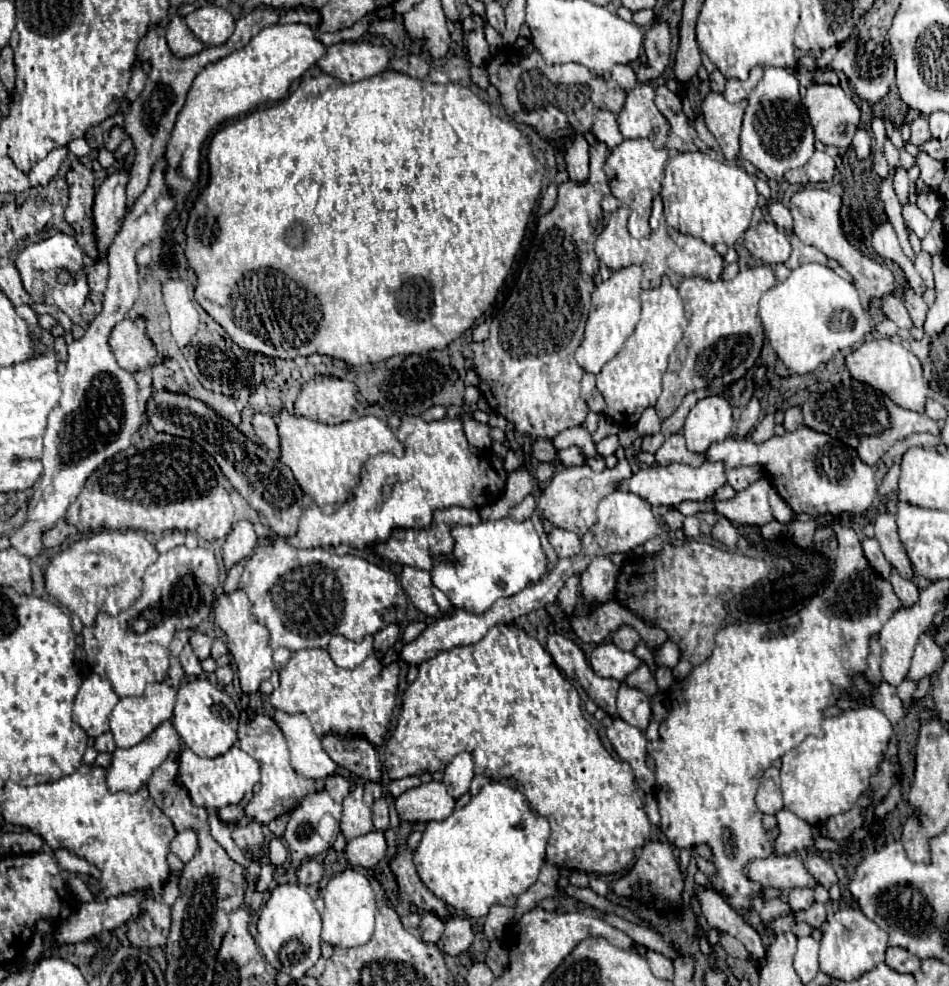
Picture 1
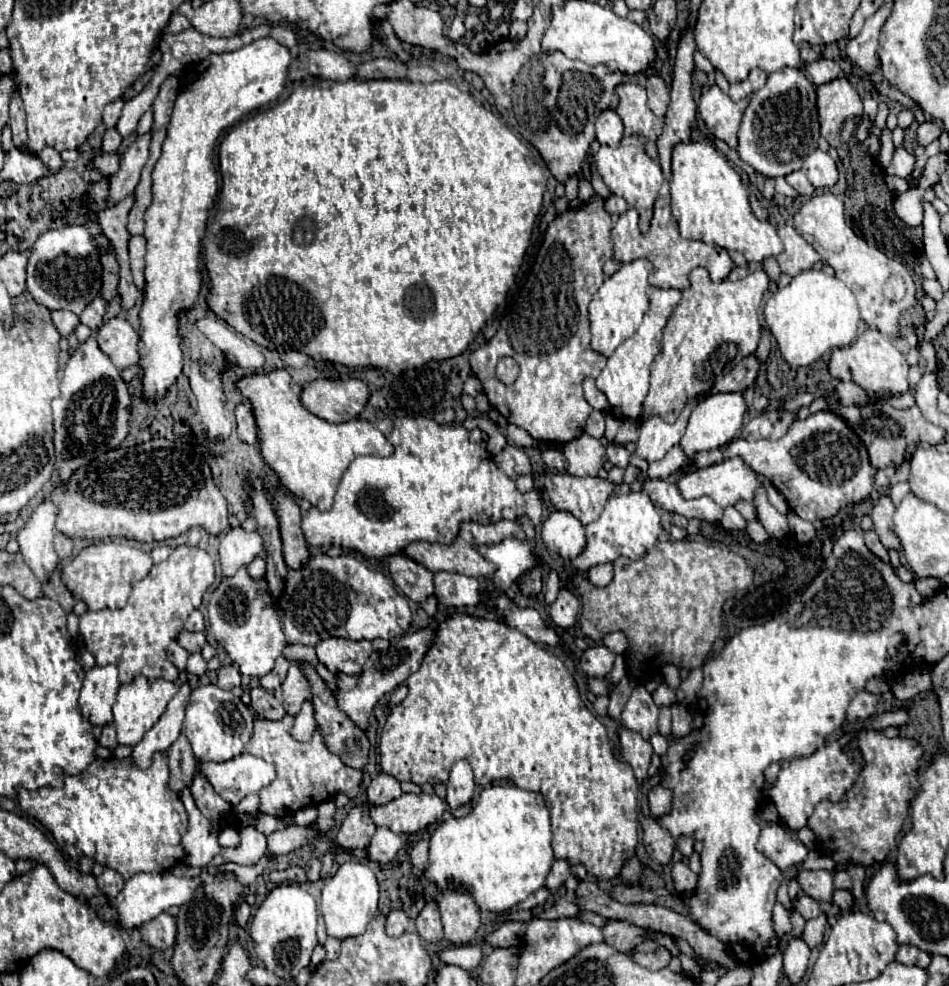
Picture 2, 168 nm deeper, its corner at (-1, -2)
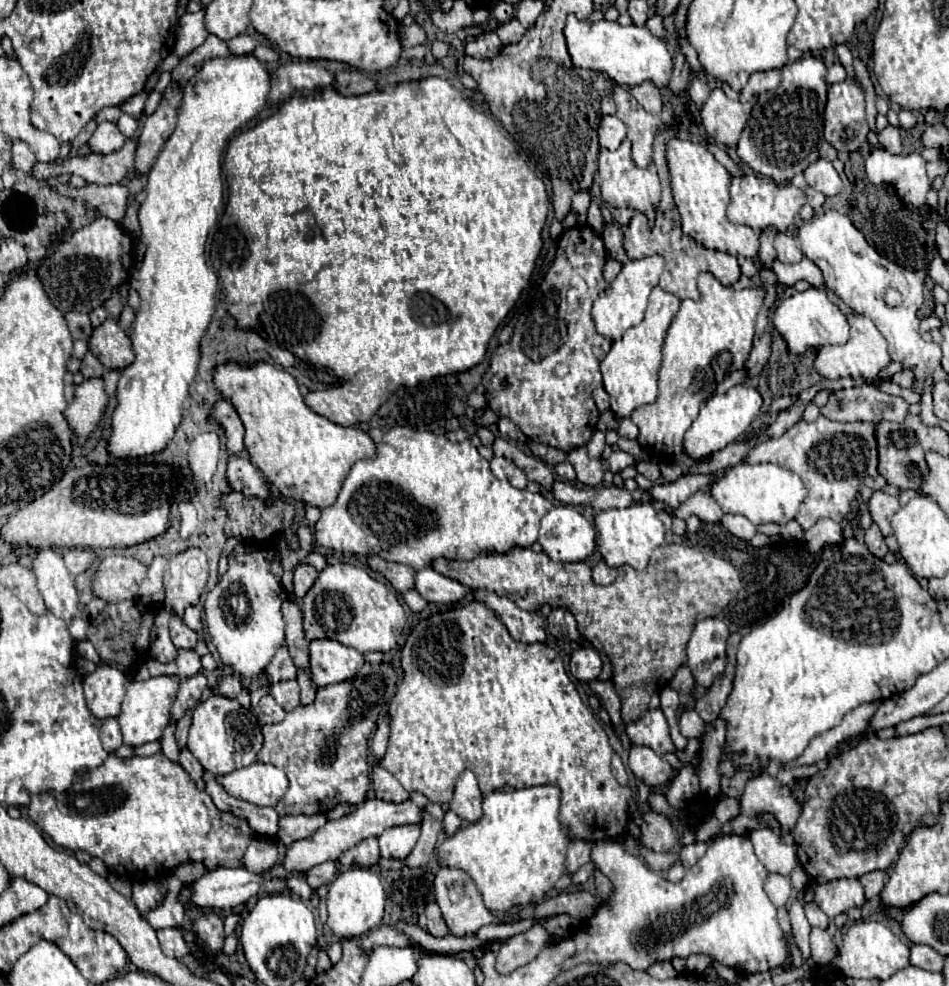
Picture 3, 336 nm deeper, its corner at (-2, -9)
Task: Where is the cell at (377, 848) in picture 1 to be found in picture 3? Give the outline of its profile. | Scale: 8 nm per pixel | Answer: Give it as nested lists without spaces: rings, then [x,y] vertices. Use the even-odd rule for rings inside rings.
[[[418,823],[390,827],[378,837],[380,853],[386,859],[406,859],[408,853],[414,849],[418,837],[420,837],[420,825]]]

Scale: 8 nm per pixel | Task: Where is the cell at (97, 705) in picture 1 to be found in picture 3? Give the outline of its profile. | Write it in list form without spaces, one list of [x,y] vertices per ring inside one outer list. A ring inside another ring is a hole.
[[[102,665],[84,679],[84,695],[90,711],[98,719],[118,717],[130,679],[124,671]]]

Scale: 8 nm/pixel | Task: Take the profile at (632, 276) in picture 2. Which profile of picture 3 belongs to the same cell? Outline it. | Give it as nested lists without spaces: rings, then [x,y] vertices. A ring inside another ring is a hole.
[[[652,255],[652,257],[644,257],[644,259],[624,263],[618,277],[594,301],[592,319],[596,323],[596,331],[600,331],[600,335],[604,335],[606,339],[616,341],[616,339],[620,339],[620,335],[624,335],[624,331],[638,325],[644,319],[648,295],[658,285],[662,271],[664,271],[664,259],[660,255]]]

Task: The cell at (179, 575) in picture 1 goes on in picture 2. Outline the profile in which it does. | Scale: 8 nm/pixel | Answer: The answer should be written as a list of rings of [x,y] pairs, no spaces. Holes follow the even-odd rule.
[[[177,546],[165,562],[155,564],[143,580],[135,582],[125,608],[99,612],[87,610],[79,616],[79,632],[87,650],[95,656],[97,666],[117,666],[121,684],[129,684],[137,676],[175,682],[179,672],[167,660],[167,646],[177,638],[179,628],[189,614],[201,606],[203,594],[209,584],[213,584],[213,578],[213,558],[205,550],[197,546]]]

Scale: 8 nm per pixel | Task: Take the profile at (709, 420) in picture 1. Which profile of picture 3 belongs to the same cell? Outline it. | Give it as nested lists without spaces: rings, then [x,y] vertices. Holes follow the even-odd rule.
[[[734,385],[732,389],[728,389],[722,395],[714,395],[712,399],[708,399],[702,407],[698,417],[694,419],[694,423],[690,425],[690,429],[684,435],[684,449],[692,459],[702,459],[714,451],[724,449],[728,443],[734,443],[740,435],[746,433],[746,429],[750,427],[750,423],[756,419],[756,415],[760,413],[762,407],[762,397],[754,387],[746,387],[746,385]]]

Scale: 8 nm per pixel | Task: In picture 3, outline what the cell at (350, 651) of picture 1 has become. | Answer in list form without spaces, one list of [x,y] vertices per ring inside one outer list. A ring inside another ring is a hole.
[[[334,639],[310,641],[310,671],[312,683],[316,687],[326,687],[330,683],[352,679],[352,675],[356,675],[362,665],[364,655],[356,649],[344,647]]]

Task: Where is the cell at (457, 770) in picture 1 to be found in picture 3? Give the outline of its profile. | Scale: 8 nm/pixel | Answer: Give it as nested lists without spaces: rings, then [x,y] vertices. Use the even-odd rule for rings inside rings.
[[[466,769],[460,775],[454,797],[450,801],[450,809],[468,823],[476,823],[482,817],[482,793],[480,793],[476,777],[470,769]]]

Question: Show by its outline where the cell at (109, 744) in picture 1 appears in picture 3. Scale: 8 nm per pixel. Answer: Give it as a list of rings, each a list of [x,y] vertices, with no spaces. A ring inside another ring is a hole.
[[[108,717],[102,721],[102,733],[100,733],[102,745],[108,753],[114,753],[122,745],[122,733],[116,717]]]

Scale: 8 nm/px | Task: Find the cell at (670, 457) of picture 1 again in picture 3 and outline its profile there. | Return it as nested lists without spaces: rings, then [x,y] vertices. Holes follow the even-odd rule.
[[[650,461],[638,463],[636,469],[638,469],[638,473],[642,473],[644,477],[648,477],[650,481],[658,481],[658,479],[660,479],[660,469],[658,469],[658,465],[654,465],[654,463],[650,463]]]

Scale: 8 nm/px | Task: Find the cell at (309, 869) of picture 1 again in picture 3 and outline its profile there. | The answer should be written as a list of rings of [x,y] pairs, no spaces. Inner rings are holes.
[[[324,861],[316,867],[312,867],[308,873],[306,873],[306,883],[312,887],[312,889],[318,889],[322,885],[330,885],[338,875],[338,869],[336,869],[336,863],[334,861]]]

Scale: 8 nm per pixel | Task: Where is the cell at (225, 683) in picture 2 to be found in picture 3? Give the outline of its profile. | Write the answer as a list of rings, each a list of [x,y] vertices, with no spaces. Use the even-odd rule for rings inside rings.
[[[226,675],[226,677],[222,677],[222,681],[218,685],[218,695],[228,697],[228,699],[236,699],[240,691],[242,691],[242,683],[240,683],[238,675]]]

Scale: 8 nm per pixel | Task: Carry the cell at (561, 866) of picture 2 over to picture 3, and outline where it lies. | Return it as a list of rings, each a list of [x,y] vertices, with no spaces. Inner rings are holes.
[[[572,839],[570,847],[568,847],[568,857],[566,857],[566,869],[568,873],[576,873],[580,865],[590,861],[590,851],[594,847],[594,841],[586,841],[586,839]]]

